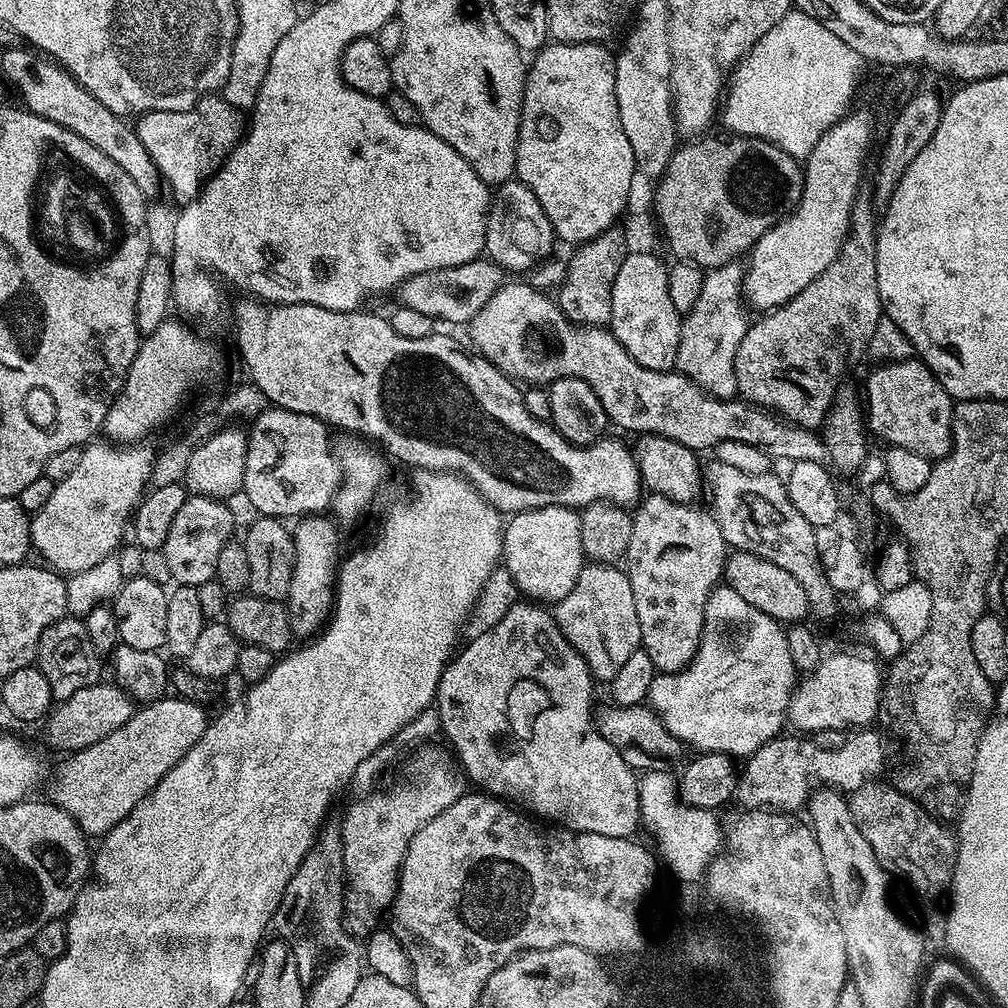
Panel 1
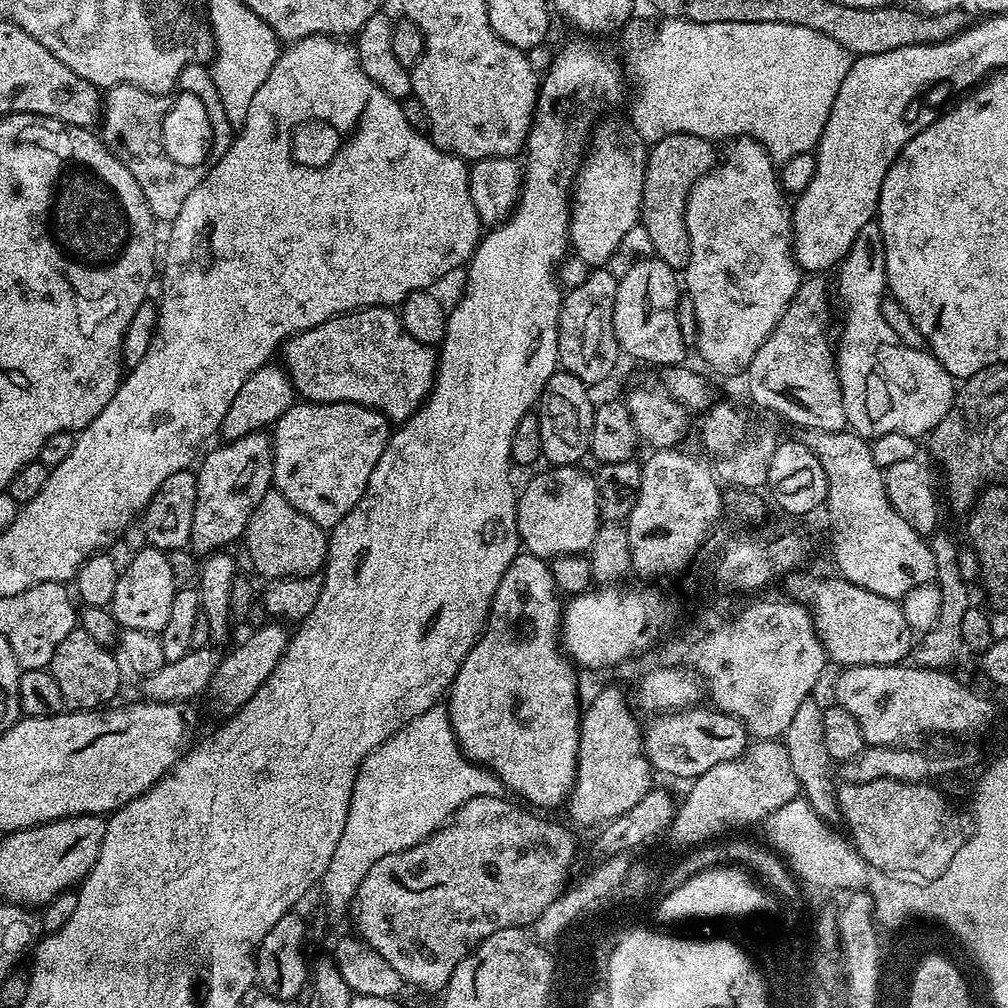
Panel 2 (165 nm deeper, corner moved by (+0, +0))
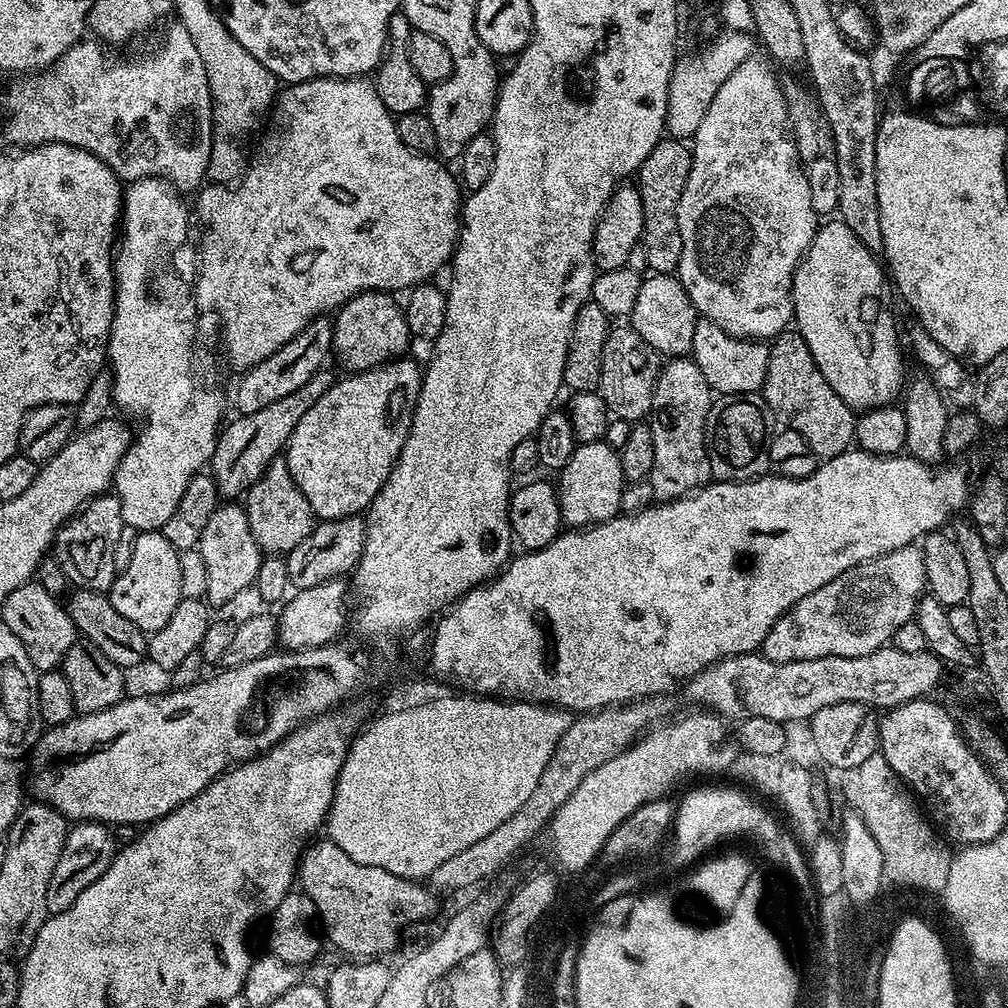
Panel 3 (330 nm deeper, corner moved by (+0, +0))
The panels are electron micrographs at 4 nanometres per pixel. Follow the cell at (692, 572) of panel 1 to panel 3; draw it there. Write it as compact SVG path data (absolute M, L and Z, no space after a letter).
M672 358L661 367L650 416L650 427L654 434L654 466L650 479L657 501L679 500L682 496L695 493L713 479L708 445L704 443L704 427L708 421L708 412L712 409L713 399L714 393L709 388L706 378L702 378L702 370L698 370L691 358Z

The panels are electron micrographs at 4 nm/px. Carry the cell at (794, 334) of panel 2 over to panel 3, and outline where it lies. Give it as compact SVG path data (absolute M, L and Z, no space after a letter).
M785 330L775 337L770 344L770 366L766 370L766 382L762 389L764 401L773 417L780 420L789 432L802 434L810 450L818 458L837 456L849 451L856 438L857 413L822 378L822 370L810 354L810 346L802 339L799 332Z

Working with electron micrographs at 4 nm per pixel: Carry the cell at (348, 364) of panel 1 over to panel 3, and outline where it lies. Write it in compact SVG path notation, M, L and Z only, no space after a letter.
M360 292L338 309L332 320L332 352L334 360L341 364L348 374L365 372L391 360L401 359L408 348L410 333L404 317L404 309L395 304L386 292Z

